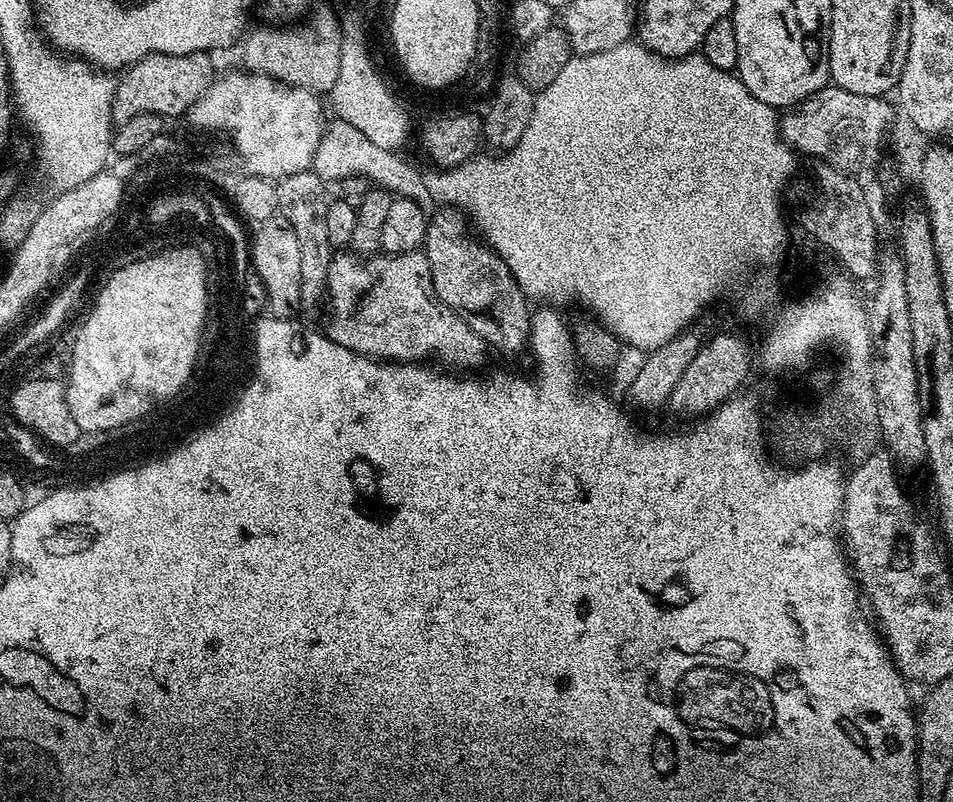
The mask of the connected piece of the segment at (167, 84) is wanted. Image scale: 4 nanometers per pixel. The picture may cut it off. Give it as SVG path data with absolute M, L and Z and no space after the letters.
M153 52L151 56L143 56L135 64L123 69L122 78L115 81L116 89L113 96L112 123L121 124L134 118L134 114L158 114L165 118L183 117L204 91L212 85L213 57L206 52L191 52L175 56Z

